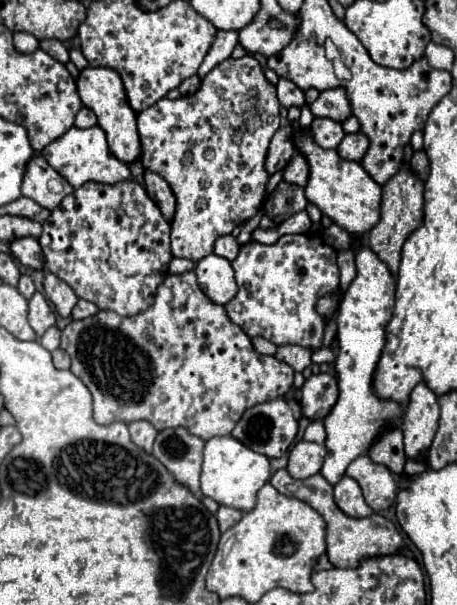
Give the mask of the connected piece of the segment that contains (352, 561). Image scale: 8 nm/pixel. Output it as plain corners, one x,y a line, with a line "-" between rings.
276,470
274,476
270,478
270,484
284,496
290,496
290,498
298,498
306,504
310,504
326,522
326,544
328,544
328,558
330,562
336,566
336,568
354,568
358,566
358,562
362,558
370,558
370,556
384,556
384,554
392,554
392,552
404,552
408,556
412,556
404,544
402,544
402,538
396,530
396,526
386,520
384,516
380,514
372,514
368,518
350,518
346,516
336,504
334,504
334,498
332,498
332,486
320,476
316,474
314,476
314,490
308,488
304,482
298,482
294,480
286,470

